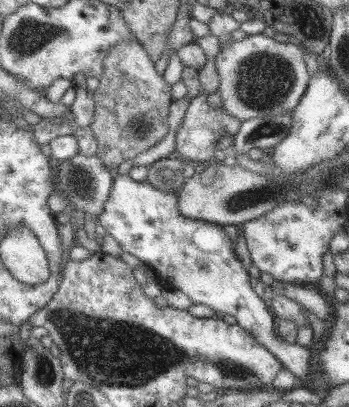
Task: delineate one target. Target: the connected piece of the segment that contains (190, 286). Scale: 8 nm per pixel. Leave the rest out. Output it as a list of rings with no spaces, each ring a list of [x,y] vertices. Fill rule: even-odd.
[[[117,175],[113,193],[105,202],[105,213],[97,219],[106,233],[113,236],[122,250],[136,256],[151,266],[159,277],[162,287],[179,290],[186,294],[193,304],[208,305],[221,314],[229,314],[237,319],[237,323],[248,329],[263,345],[266,345],[295,376],[305,383],[313,381],[313,352],[305,346],[285,341],[275,327],[275,315],[269,311],[269,305],[255,293],[251,285],[251,275],[237,259],[235,248],[225,233],[225,227],[212,222],[195,220],[183,216],[179,207],[178,193],[165,193],[151,185],[148,181],[137,182],[127,175]]]

